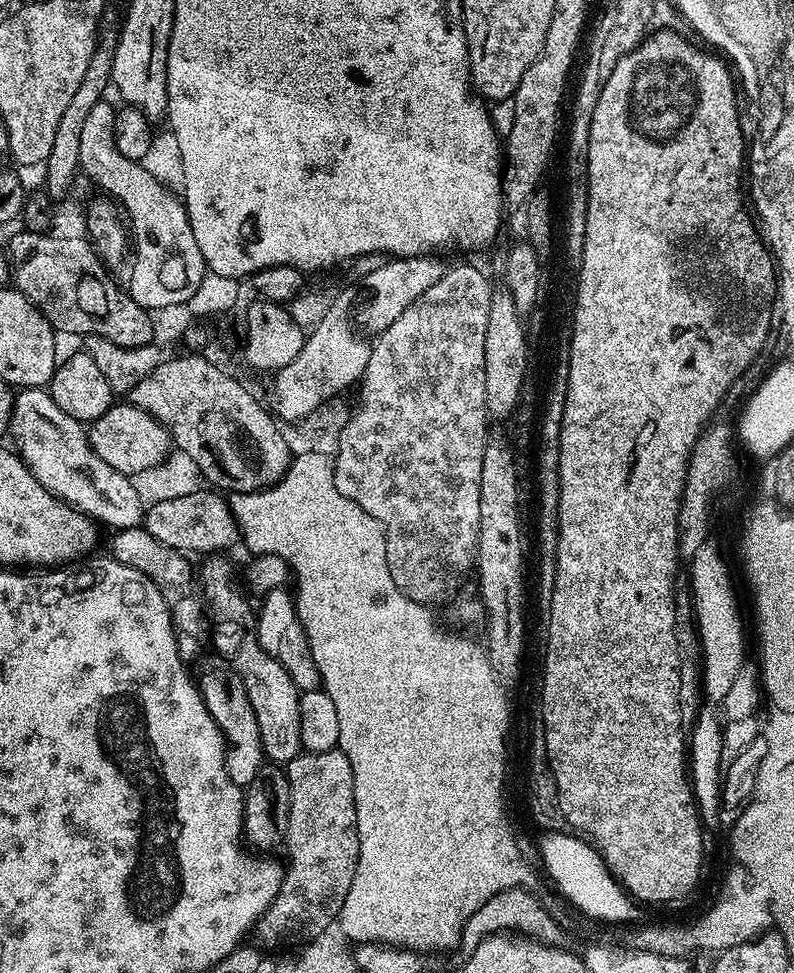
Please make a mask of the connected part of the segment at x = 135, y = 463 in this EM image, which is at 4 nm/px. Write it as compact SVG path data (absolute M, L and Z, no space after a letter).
M131 402L113 403L106 410L106 414L102 414L102 418L91 421L86 429L94 454L98 454L103 462L127 477L158 466L170 453L170 437L166 429L150 413L144 412Z

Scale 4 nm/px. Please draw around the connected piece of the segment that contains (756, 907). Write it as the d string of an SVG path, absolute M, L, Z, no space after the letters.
M733 866L724 880L724 889L720 892L720 901L705 914L701 920L688 924L685 928L648 928L640 932L636 940L646 952L658 955L687 957L690 952L712 952L719 954L725 948L733 948L745 944L773 927L774 896L766 886L758 881L749 870L741 866Z

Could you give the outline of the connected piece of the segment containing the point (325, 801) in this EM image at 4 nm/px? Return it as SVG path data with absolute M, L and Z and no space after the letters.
M339 747L325 752L301 751L286 765L290 784L288 803L288 864L283 865L284 877L278 886L274 902L260 916L254 929L255 943L270 948L284 950L287 944L303 946L318 935L333 927L340 915L350 882L354 882L358 862L358 830L356 829L356 803L354 802L354 770L350 770L350 758Z

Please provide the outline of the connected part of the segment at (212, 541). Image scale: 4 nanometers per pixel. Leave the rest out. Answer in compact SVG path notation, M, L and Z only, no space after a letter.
M199 490L186 494L185 497L170 498L168 501L158 501L147 505L142 525L158 542L168 548L174 548L181 554L188 552L223 553L232 543L237 543L238 529L235 519L226 500L223 500L215 491Z

